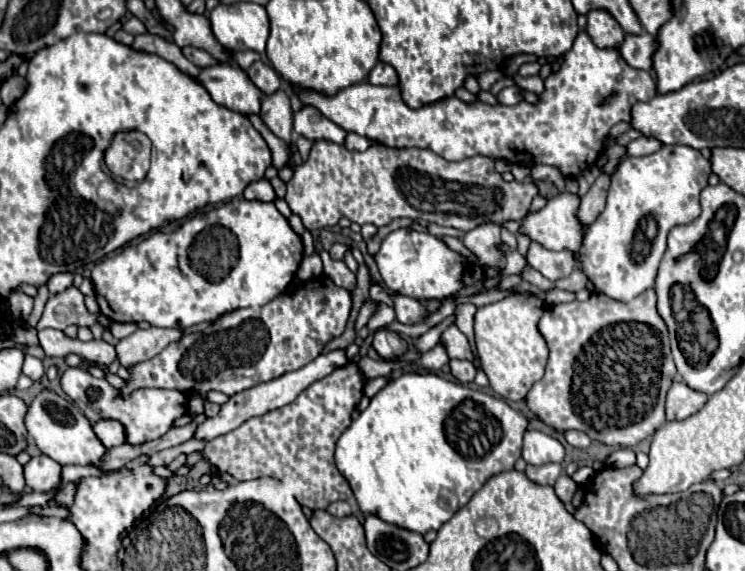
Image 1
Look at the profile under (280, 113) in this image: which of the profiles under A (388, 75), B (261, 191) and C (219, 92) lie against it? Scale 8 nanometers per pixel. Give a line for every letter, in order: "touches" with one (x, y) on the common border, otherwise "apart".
A: apart
B: apart
C: touches (260, 104)

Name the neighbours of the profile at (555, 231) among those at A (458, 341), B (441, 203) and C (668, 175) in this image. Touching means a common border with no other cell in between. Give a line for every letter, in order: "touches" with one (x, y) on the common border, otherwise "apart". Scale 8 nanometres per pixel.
A: apart
B: touches (524, 216)
C: touches (580, 246)

